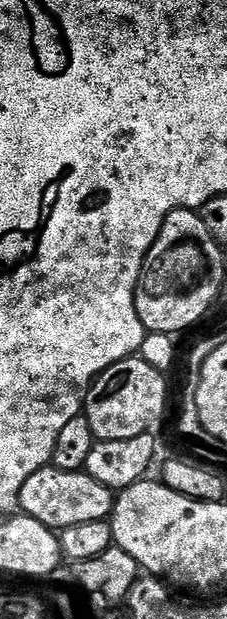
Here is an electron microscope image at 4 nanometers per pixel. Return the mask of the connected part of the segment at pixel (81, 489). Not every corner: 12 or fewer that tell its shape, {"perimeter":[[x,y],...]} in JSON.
{"perimeter":[[36,470],[21,511],[55,530],[109,521],[115,489],[85,470]]}

